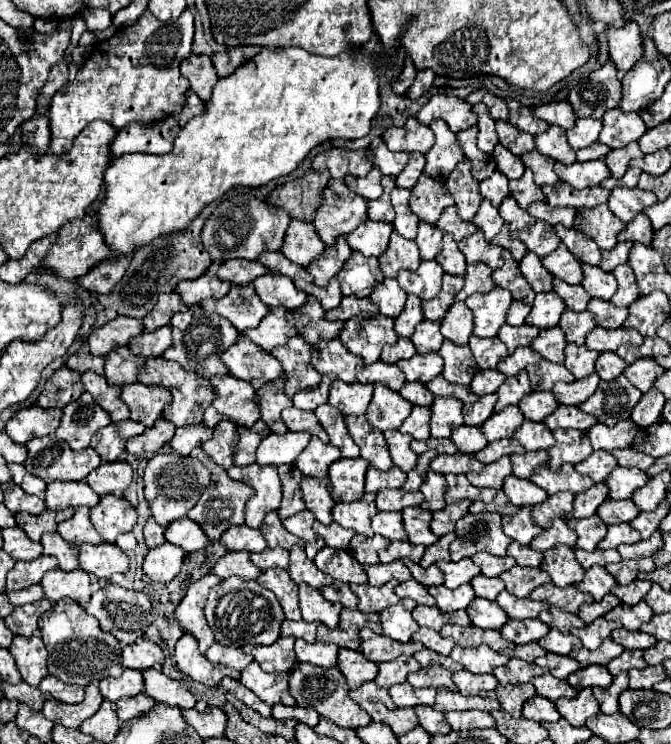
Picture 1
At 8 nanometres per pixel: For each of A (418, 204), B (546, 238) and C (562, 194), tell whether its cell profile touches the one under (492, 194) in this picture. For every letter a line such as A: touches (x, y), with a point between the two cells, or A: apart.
A: apart
B: apart
C: apart

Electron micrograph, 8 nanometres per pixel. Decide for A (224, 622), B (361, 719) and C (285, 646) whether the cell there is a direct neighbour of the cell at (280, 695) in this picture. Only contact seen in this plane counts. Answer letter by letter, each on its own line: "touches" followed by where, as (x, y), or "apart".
A: apart
B: touches (289, 690)
C: touches (268, 671)

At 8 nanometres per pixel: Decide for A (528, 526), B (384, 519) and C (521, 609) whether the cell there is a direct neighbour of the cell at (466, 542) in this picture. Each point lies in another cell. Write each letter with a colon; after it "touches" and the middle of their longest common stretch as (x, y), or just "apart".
A: touches (504, 531)
B: apart
C: apart

